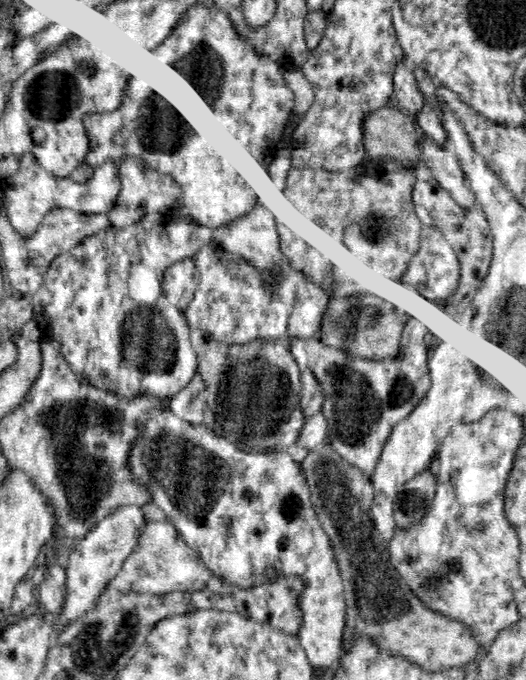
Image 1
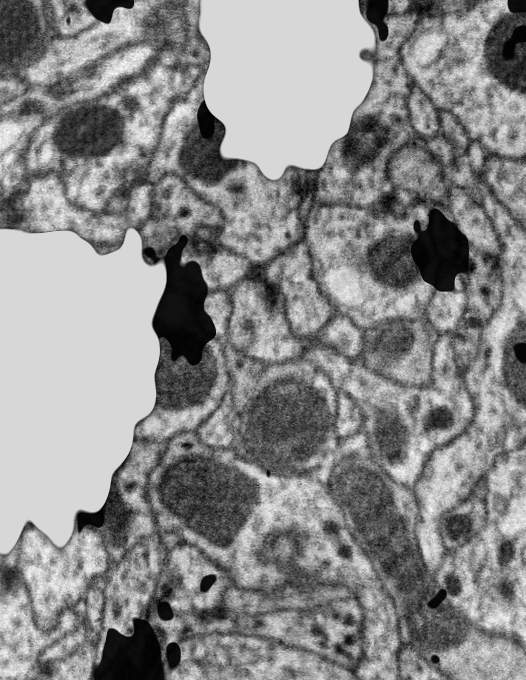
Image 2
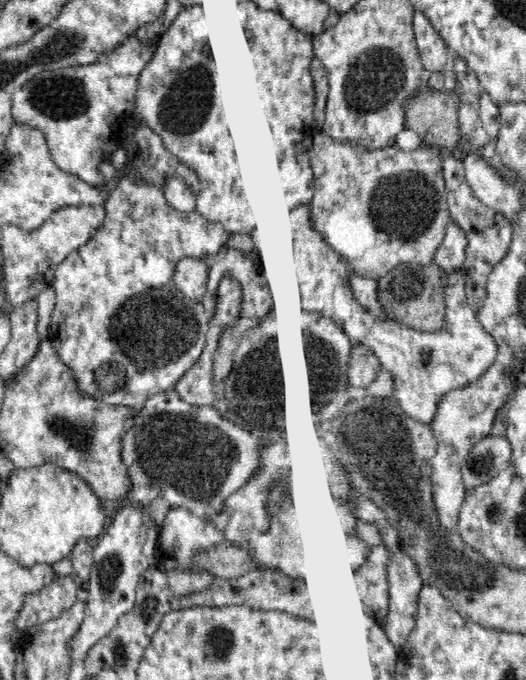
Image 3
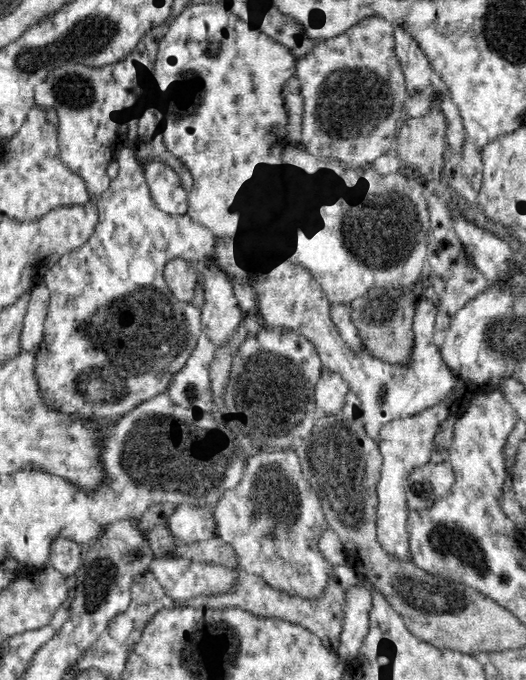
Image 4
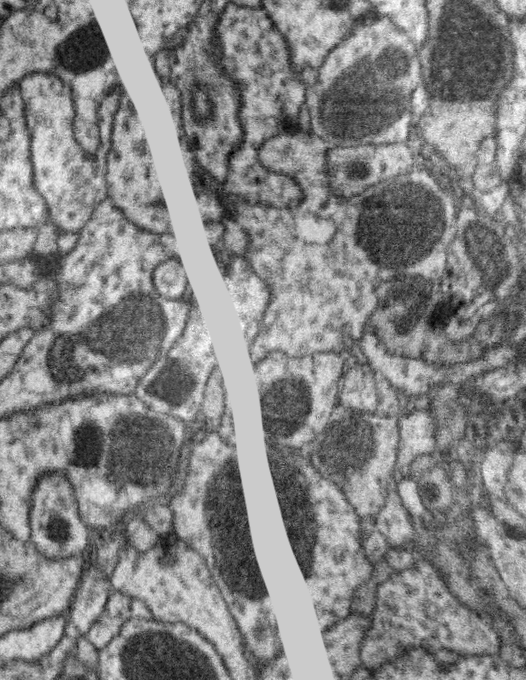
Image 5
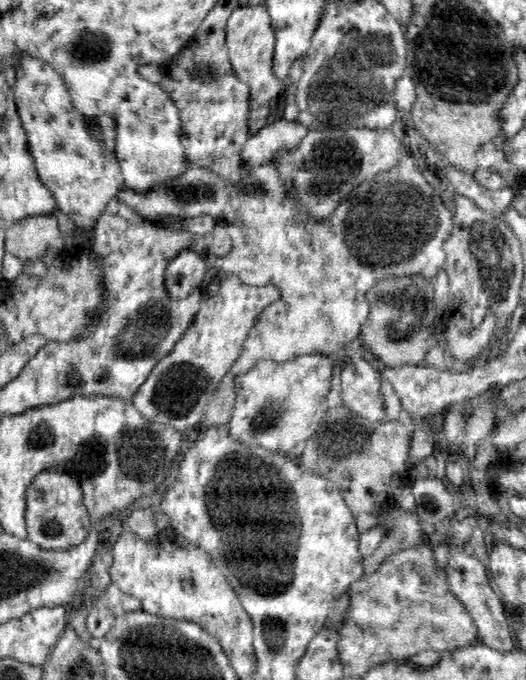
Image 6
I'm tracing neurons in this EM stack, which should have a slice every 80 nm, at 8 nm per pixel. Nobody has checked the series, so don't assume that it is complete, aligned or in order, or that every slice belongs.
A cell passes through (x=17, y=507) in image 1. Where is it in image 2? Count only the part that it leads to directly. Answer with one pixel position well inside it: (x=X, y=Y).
(x=60, y=556)

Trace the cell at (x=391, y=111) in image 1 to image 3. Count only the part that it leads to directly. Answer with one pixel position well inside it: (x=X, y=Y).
(x=435, y=114)

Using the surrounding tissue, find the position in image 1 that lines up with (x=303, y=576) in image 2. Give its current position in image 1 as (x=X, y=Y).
(x=266, y=553)

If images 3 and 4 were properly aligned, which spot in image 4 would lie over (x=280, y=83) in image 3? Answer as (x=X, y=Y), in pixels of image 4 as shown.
(x=251, y=96)

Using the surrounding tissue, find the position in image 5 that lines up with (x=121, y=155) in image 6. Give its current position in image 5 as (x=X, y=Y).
(x=108, y=157)

